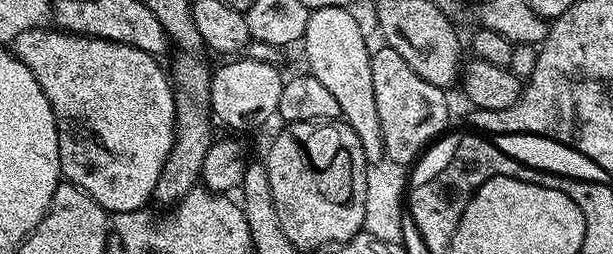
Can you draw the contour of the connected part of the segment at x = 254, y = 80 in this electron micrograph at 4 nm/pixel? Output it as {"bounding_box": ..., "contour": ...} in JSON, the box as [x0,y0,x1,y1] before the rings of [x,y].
{"bounding_box":[211,57,283,131],"contour":[[[233,57],[211,75],[211,105],[218,124],[233,131],[253,131],[277,115],[279,93],[283,93],[283,75],[271,63],[248,57]]]}

